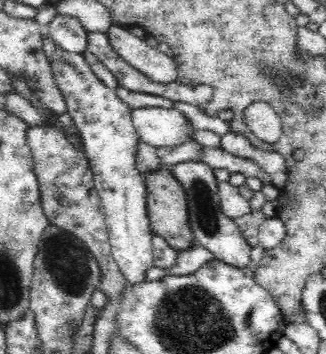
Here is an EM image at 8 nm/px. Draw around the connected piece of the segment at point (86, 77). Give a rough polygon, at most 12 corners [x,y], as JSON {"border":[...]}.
{"border":[[41,26],[127,284],[154,266],[132,109]]}

